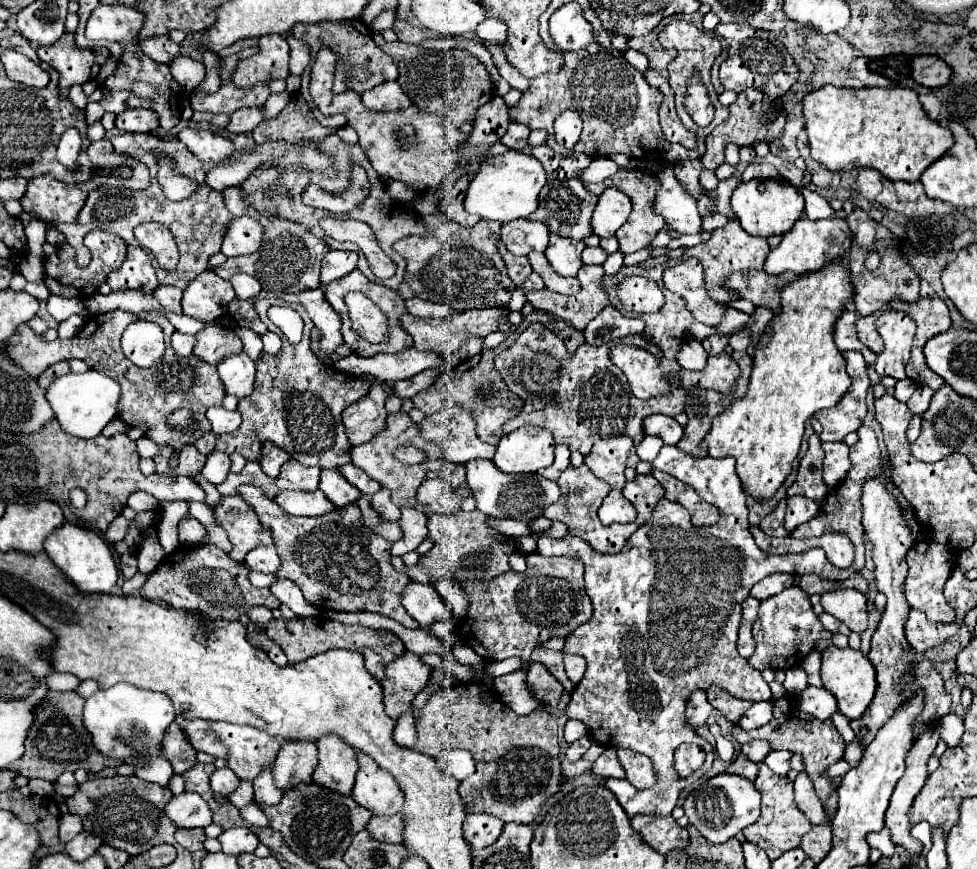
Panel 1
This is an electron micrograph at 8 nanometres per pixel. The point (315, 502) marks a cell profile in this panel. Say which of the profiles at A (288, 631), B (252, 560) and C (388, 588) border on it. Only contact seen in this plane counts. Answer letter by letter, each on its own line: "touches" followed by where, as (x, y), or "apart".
A: apart
B: apart
C: touches (299, 515)

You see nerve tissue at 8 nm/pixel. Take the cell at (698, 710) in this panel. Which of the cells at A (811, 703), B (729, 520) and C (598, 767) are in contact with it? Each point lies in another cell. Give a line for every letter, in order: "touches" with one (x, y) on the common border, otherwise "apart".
A: apart
B: touches (686, 709)
C: apart

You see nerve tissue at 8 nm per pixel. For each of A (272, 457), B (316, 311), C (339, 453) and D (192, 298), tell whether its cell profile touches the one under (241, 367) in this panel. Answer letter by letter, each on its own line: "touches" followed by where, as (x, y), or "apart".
A: apart
B: apart
C: touches (253, 383)
D: apart

